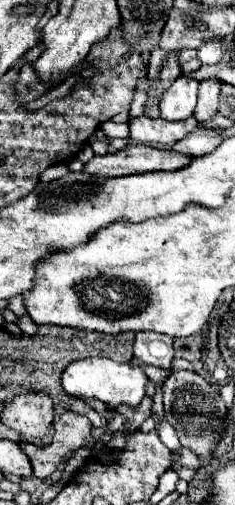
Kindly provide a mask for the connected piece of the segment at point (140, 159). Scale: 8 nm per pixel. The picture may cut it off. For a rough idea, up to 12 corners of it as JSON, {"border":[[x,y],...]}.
{"border":[[144,144],[94,156],[84,172],[98,178],[176,170],[188,156]]}

